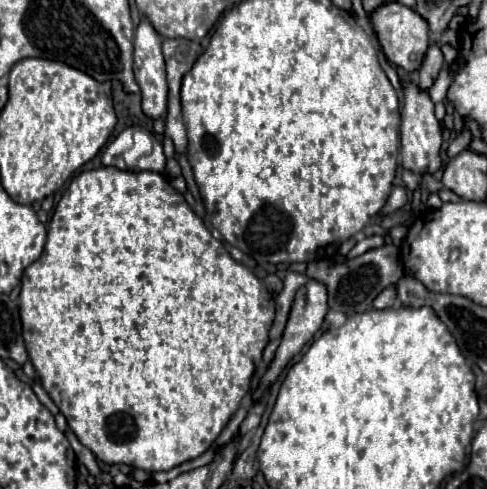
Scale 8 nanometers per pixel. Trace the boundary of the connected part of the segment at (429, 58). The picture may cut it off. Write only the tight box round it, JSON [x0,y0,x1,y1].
[417,44,443,90]

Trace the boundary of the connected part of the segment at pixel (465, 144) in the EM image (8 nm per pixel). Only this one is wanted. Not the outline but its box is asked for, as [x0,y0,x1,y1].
[447,132,471,158]

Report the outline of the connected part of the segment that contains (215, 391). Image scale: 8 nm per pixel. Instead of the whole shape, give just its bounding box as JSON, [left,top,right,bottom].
[19,168,275,472]

